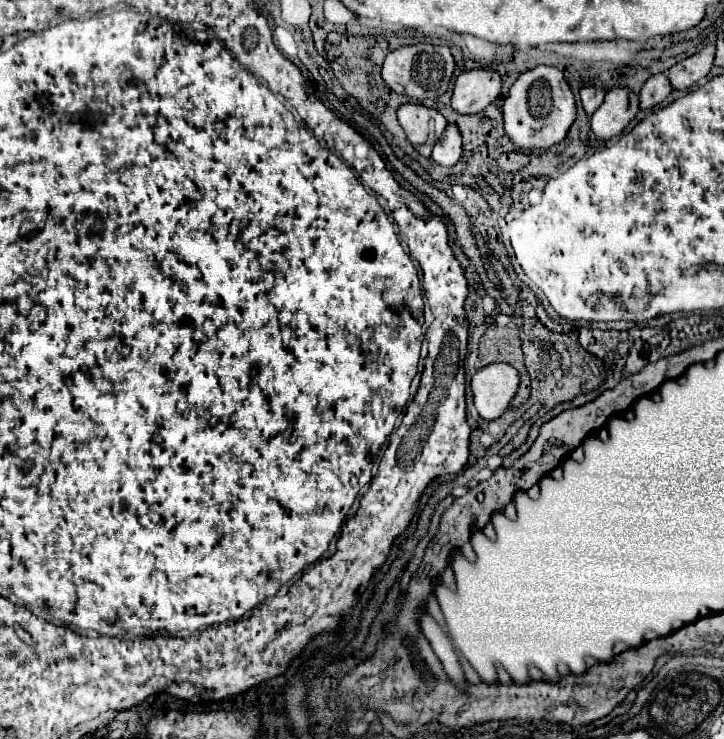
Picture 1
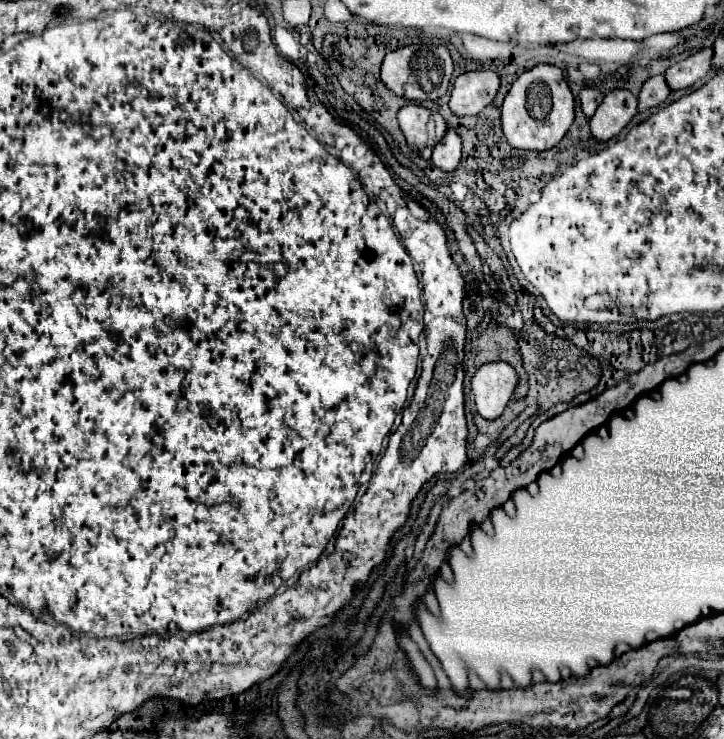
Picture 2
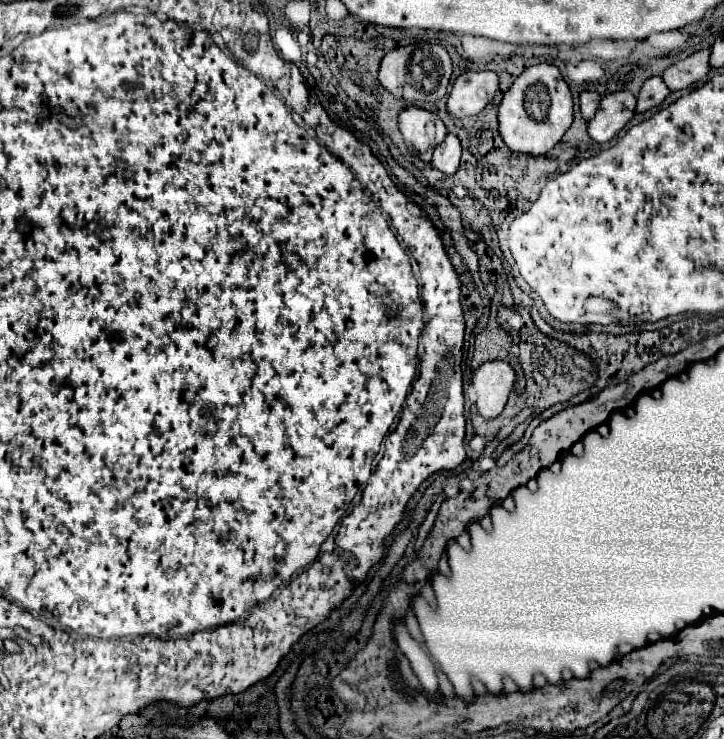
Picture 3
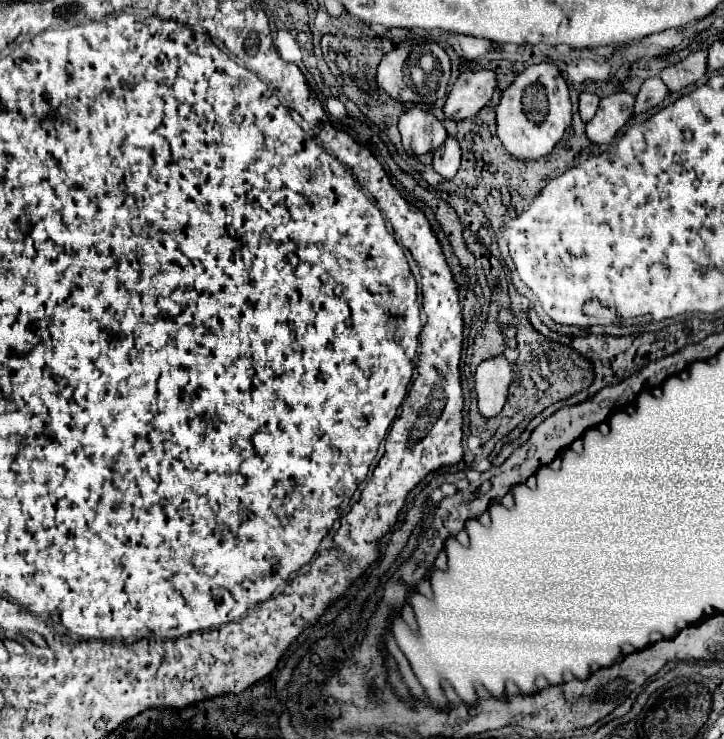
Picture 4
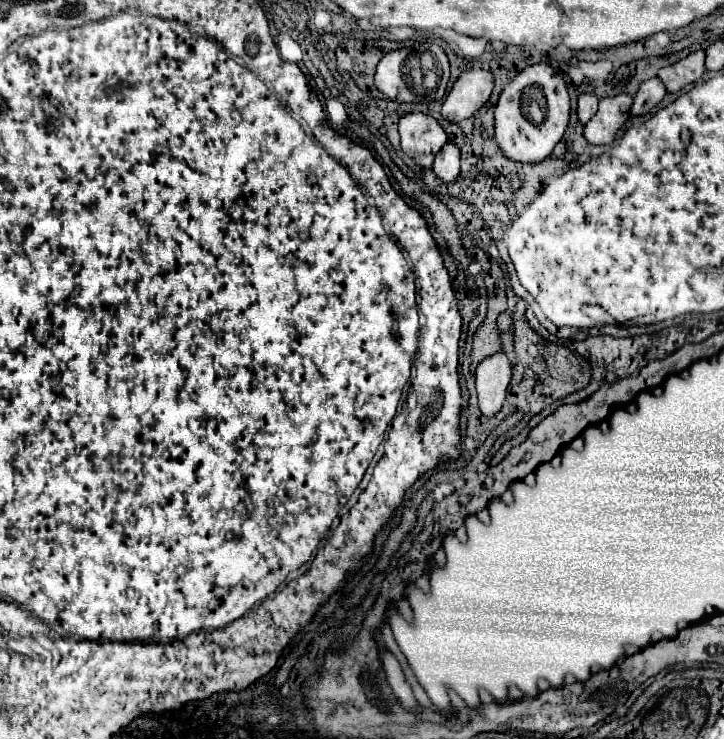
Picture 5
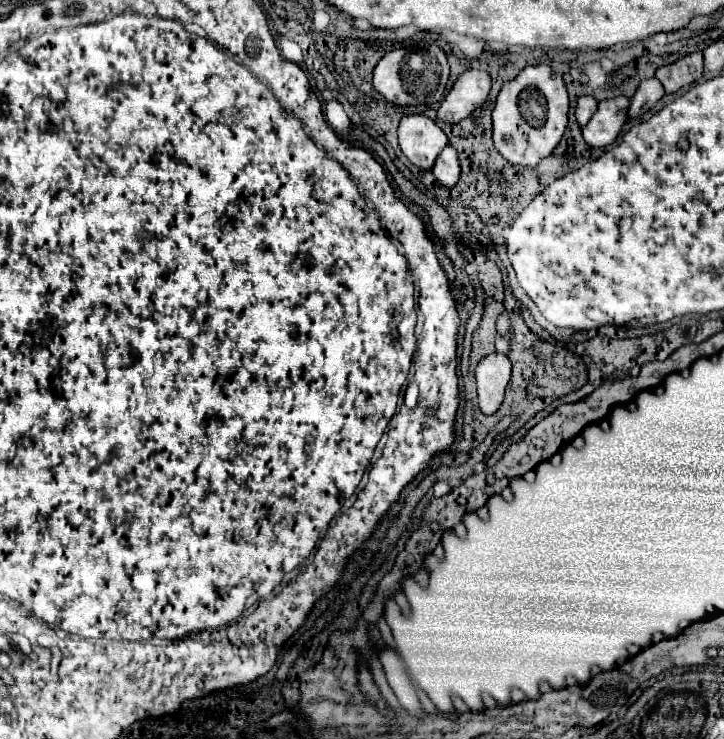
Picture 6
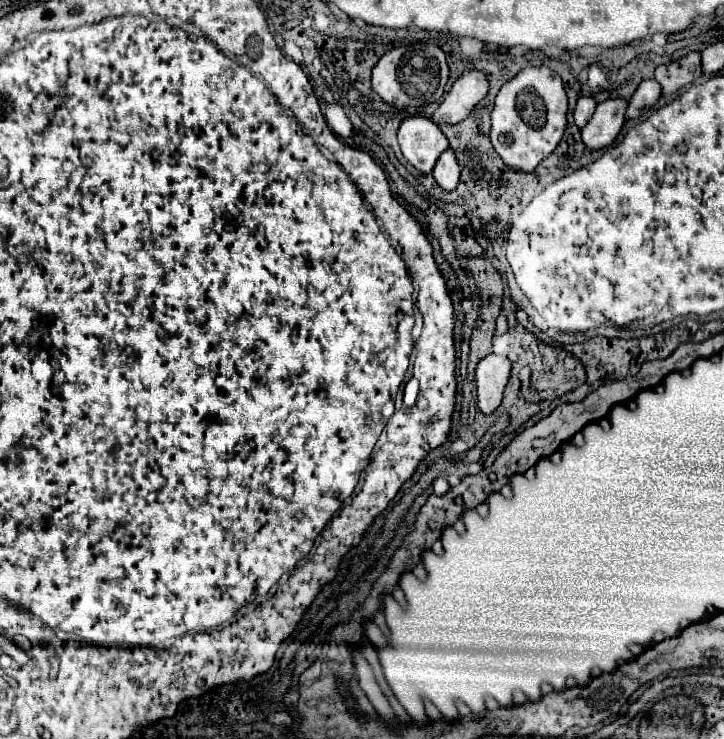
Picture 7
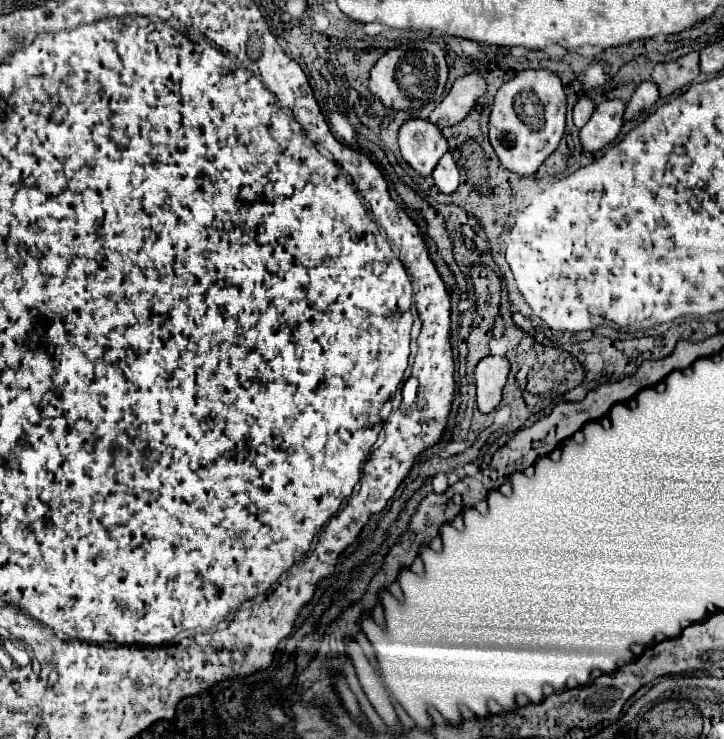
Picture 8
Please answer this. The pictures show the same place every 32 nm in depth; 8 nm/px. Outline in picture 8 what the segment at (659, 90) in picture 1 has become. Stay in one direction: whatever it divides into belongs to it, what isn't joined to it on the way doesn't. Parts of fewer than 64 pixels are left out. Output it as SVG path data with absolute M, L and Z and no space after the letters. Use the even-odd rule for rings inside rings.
M652 80L642 82L642 84L634 90L634 94L632 94L632 98L630 98L628 106L626 106L624 120L630 122L630 120L640 118L656 100L658 100L658 88L656 88L656 84L654 84Z

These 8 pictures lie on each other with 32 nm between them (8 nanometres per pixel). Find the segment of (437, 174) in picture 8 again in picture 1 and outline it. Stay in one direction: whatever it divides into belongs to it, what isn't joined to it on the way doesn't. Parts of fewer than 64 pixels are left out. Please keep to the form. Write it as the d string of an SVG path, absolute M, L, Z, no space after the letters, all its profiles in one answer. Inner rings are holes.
M448 124L446 126L446 132L442 134L442 138L436 142L434 150L432 150L432 160L438 164L438 166L444 166L444 168L452 168L458 164L462 156L462 138L460 138L460 132L454 124Z

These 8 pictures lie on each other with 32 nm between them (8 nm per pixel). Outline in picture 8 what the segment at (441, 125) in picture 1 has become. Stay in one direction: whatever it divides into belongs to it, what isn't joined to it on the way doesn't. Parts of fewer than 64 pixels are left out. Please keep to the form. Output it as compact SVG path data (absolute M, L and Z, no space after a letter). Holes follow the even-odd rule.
M420 118L402 124L398 134L398 144L402 158L420 176L430 176L440 158L448 152L448 144L440 128Z

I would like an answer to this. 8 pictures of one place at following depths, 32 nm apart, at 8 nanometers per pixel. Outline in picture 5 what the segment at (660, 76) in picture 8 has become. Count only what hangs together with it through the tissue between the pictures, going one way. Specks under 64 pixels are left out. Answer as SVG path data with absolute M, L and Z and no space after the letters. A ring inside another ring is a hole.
M698 50L688 58L676 62L674 66L666 66L658 72L658 78L664 82L668 92L678 92L686 84L700 80L704 74L704 52Z

